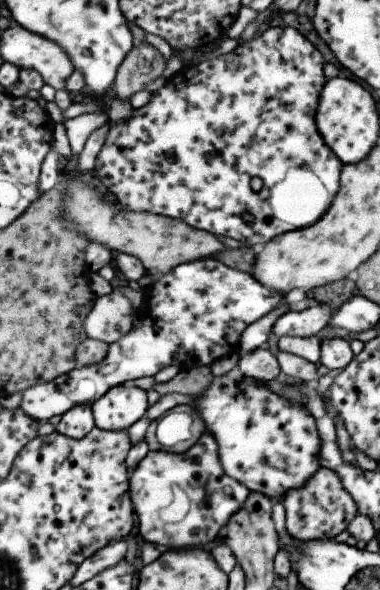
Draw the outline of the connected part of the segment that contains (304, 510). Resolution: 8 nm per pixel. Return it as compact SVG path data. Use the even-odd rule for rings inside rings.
M322 466L302 488L287 492L281 503L285 508L285 527L288 534L296 540L302 540L302 543L307 542L306 540L334 539L348 528L348 524L358 514L358 506L354 498L344 490L340 476Z

